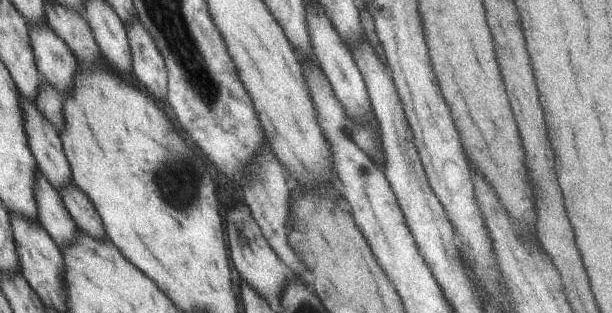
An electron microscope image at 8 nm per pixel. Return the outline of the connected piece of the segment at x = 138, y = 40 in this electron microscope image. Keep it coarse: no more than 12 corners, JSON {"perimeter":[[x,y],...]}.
{"perimeter":[[136,16],[126,26],[131,78],[165,98],[167,68]]}

